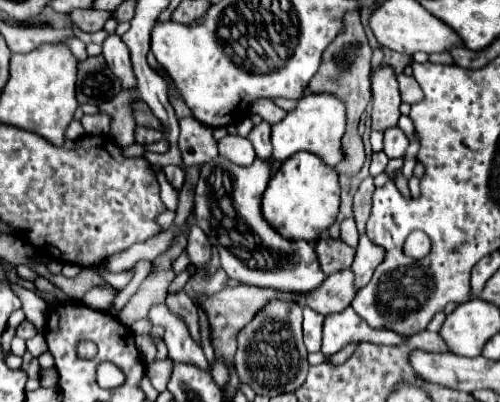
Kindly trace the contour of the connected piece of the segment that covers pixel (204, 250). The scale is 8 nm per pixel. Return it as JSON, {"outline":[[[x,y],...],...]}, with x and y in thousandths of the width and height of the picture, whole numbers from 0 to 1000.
{"outline":[[[382,525],[378,540],[374,540],[374,570],[378,570],[378,580],[374,580],[378,604],[374,604],[370,624],[378,629],[382,654],[386,654],[394,669],[402,669],[402,664],[418,649],[418,639],[422,639],[422,604],[418,604],[418,595],[414,595],[414,585],[406,585],[406,575],[398,570],[398,560],[390,555],[386,525]]]}

